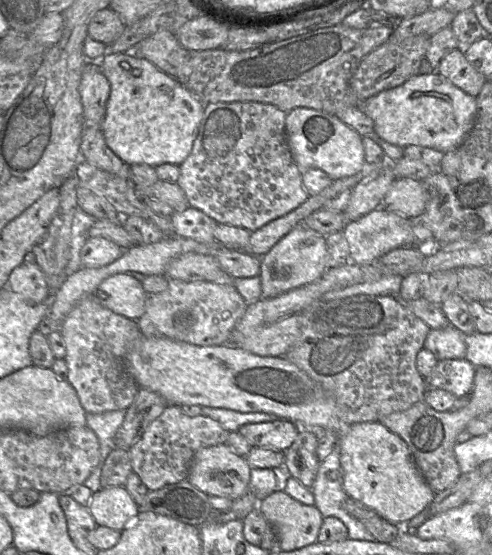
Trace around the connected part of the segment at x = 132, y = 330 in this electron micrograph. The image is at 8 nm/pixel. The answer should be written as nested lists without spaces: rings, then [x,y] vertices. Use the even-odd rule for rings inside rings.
[[[89,295],[70,311],[60,326],[60,333],[66,347],[67,380],[75,389],[85,412],[100,414],[114,410],[127,410],[140,390],[139,385],[127,370],[127,352],[133,341],[142,335],[136,320],[114,313]]]

